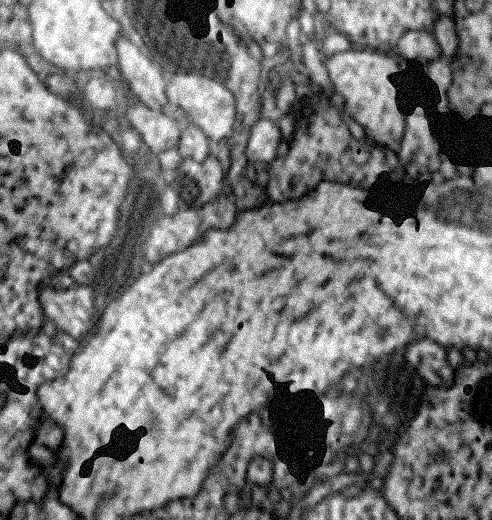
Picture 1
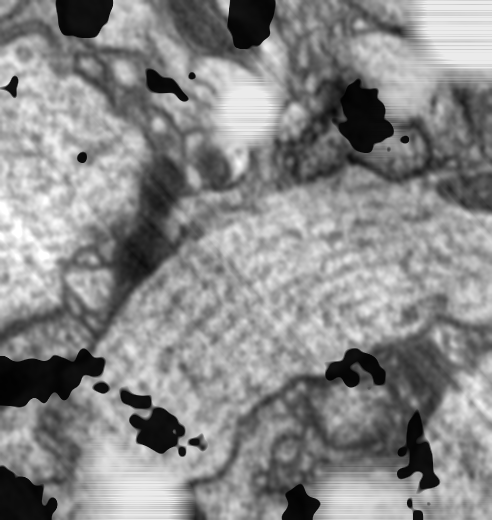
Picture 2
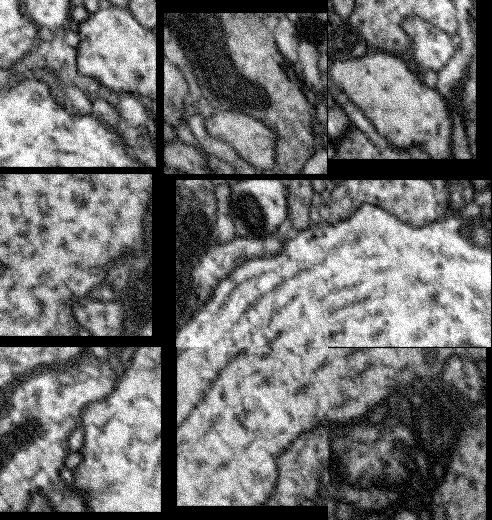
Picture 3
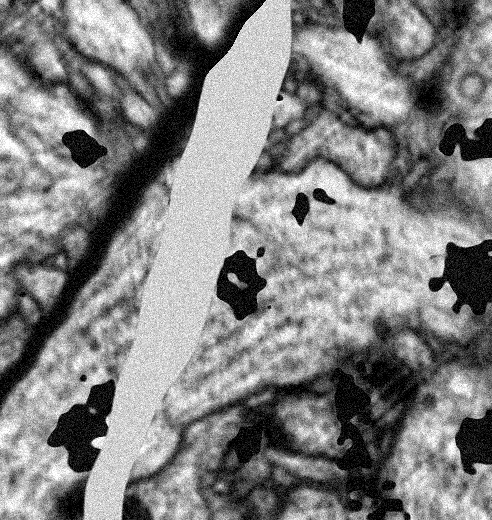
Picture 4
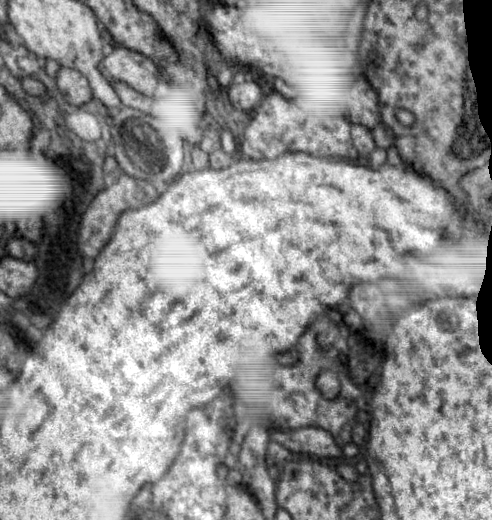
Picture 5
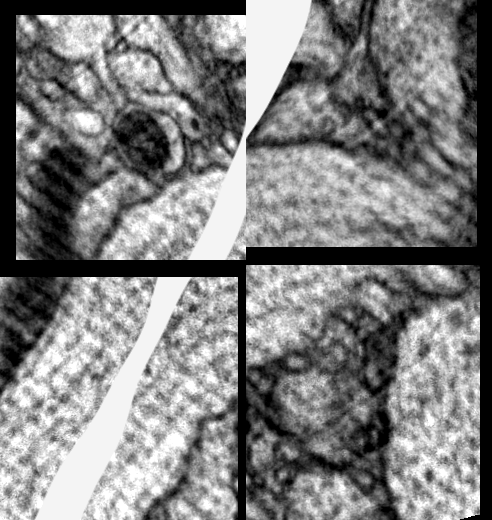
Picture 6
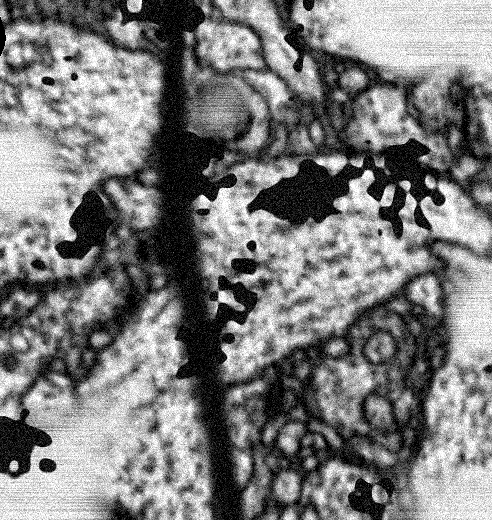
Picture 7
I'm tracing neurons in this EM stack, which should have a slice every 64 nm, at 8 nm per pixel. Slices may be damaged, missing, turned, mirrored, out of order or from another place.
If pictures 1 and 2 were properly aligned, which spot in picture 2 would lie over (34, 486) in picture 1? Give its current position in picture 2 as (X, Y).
(58, 466)

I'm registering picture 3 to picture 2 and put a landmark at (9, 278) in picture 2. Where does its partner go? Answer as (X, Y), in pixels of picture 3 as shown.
(23, 317)

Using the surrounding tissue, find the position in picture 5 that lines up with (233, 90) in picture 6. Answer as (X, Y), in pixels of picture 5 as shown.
(236, 96)

